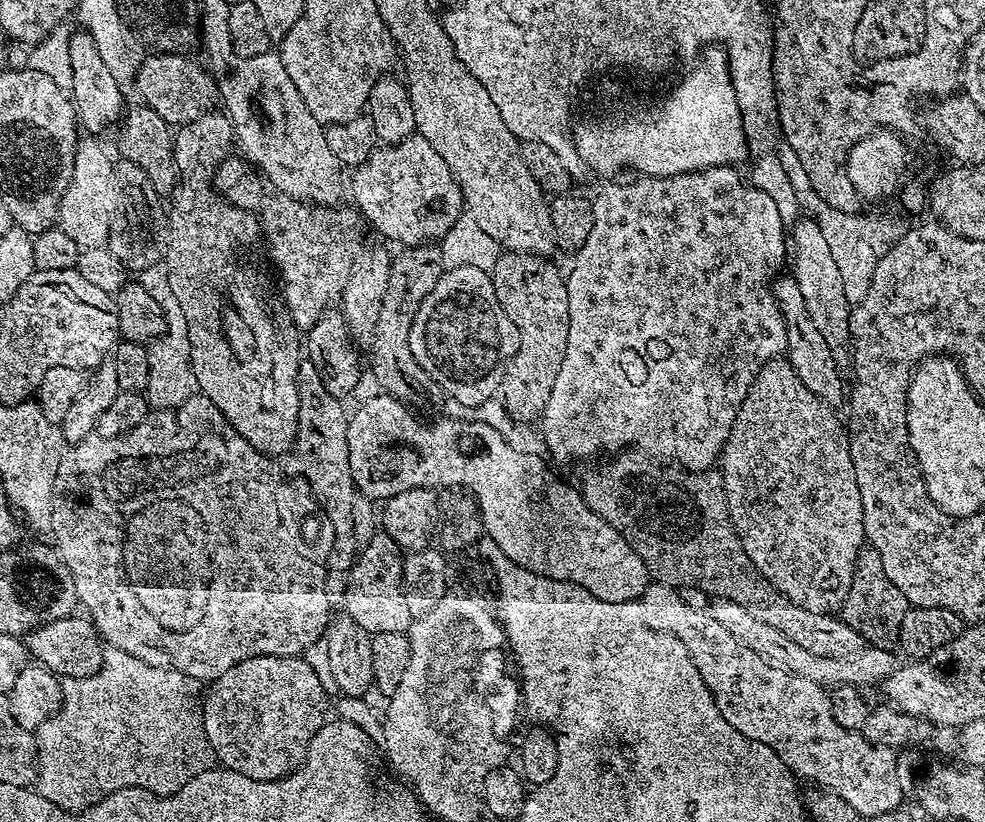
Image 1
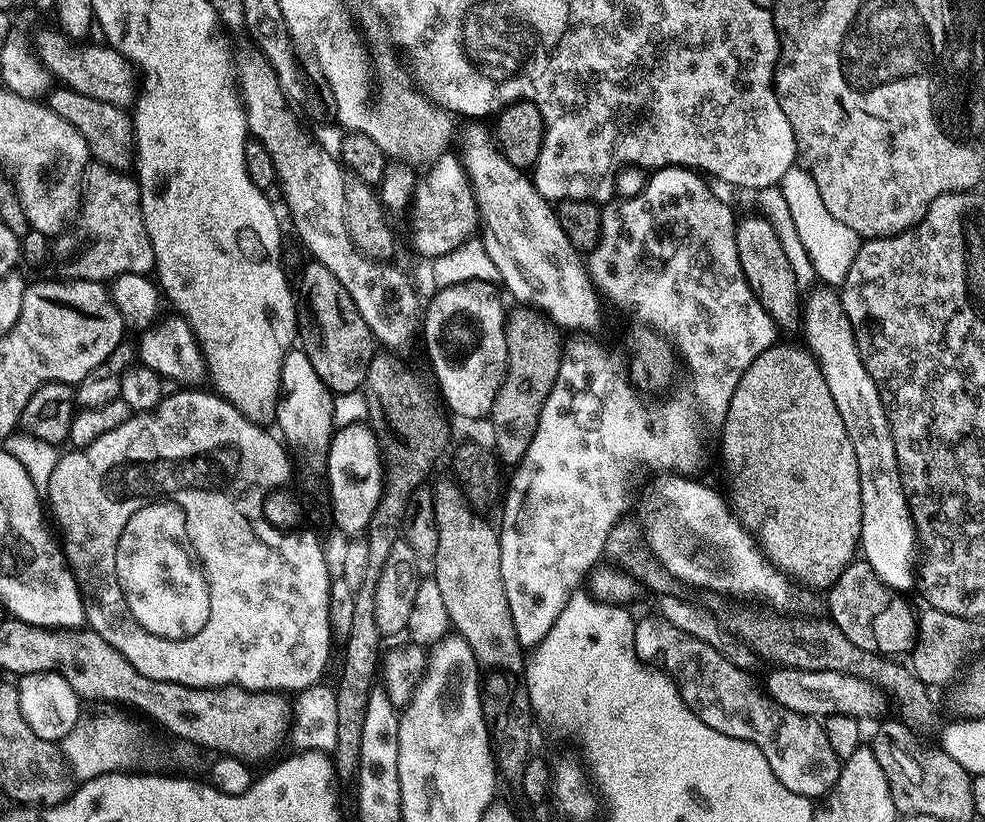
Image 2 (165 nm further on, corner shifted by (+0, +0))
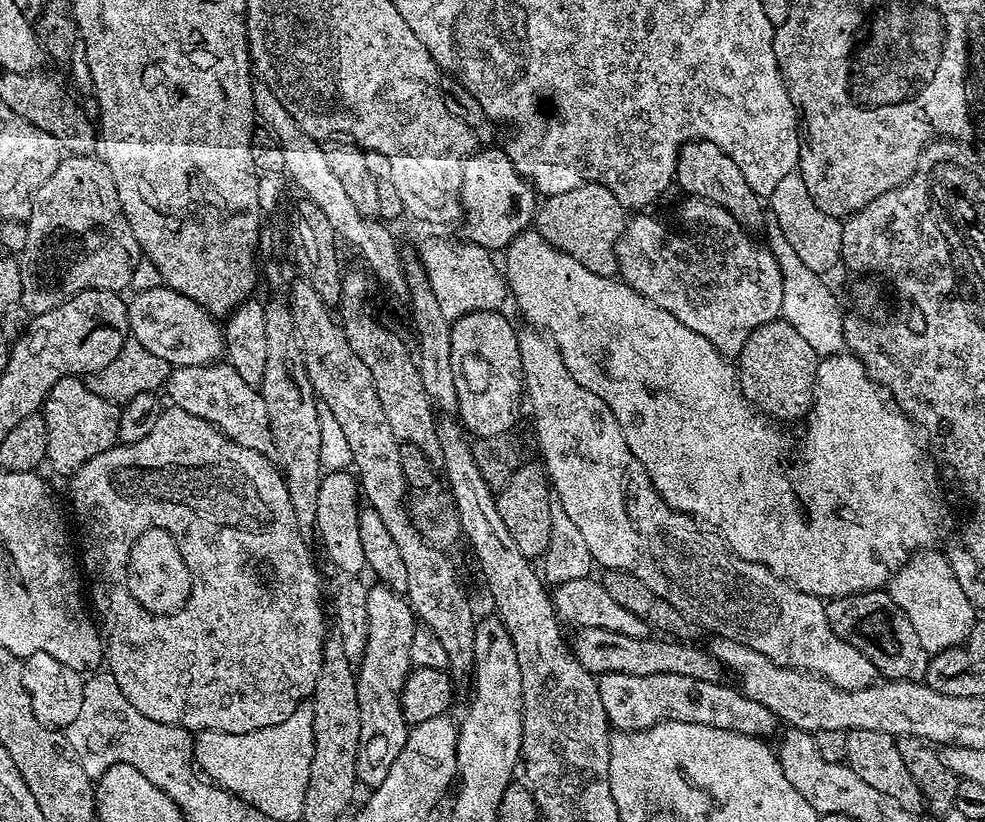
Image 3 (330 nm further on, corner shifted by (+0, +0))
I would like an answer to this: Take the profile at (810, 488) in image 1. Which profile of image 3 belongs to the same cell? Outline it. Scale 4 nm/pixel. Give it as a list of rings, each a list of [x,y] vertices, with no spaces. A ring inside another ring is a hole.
[[[783,318],[771,320],[758,326],[758,330],[754,330],[754,334],[750,334],[750,338],[746,338],[742,346],[738,357],[740,389],[753,408],[767,414],[771,419],[777,422],[803,421],[814,399],[817,363],[818,357],[814,354],[814,350],[810,350],[810,345],[802,339],[798,330],[794,330],[794,326],[790,326],[790,322],[786,322]]]

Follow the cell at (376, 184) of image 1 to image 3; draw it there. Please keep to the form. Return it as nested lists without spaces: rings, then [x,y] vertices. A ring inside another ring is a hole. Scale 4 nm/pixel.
[[[492,146],[481,147],[472,153],[462,174],[463,239],[489,250],[504,250],[518,233],[529,231],[538,207],[538,193],[514,166],[503,147],[488,147]]]

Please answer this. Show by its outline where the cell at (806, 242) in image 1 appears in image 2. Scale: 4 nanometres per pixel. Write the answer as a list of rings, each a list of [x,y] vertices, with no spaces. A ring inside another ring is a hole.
[[[828,286],[817,290],[802,312],[803,343],[818,362],[826,386],[830,386],[830,398],[834,398],[834,406],[838,406],[838,414],[842,414],[842,426],[846,426],[846,434],[850,434],[854,446],[854,458],[858,458],[862,494],[859,551],[882,583],[904,594],[918,580],[918,537],[902,486],[888,415],[878,394],[878,386],[858,354],[856,339],[842,310],[839,295]]]

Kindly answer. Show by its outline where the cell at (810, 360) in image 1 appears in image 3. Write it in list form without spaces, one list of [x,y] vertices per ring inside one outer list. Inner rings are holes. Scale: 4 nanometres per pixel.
[[[689,140],[680,148],[676,159],[675,183],[689,197],[697,200],[709,200],[718,206],[722,206],[735,220],[743,225],[746,230],[761,228],[765,225],[762,212],[763,201],[756,192],[750,189],[750,184],[743,177],[742,170],[738,169],[730,154],[726,154],[714,142],[705,140]]]

